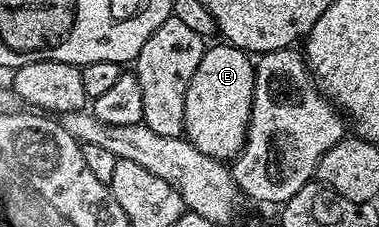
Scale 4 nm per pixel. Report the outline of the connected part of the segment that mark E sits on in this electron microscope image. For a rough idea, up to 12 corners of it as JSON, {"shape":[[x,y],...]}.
{"shape":[[208,45],[185,92],[184,135],[234,159],[247,138],[255,62]]}

